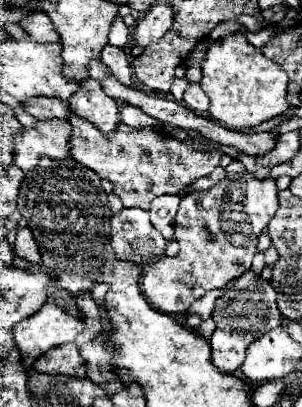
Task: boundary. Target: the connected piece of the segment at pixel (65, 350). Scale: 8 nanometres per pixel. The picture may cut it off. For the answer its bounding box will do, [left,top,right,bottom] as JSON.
[33,343,85,377]

